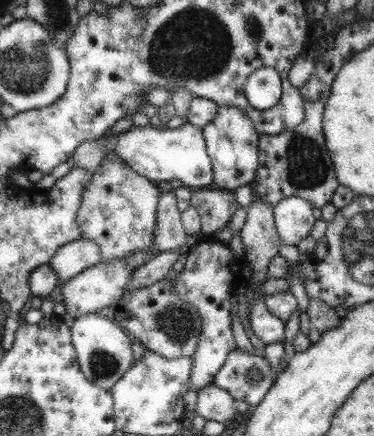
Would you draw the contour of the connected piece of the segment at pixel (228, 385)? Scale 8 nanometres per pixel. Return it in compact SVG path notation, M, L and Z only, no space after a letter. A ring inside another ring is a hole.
M237 348L227 356L215 376L214 384L228 392L236 402L242 401L254 408L272 386L276 376L260 353L252 355ZM250 370L258 370L260 380L249 380Z

